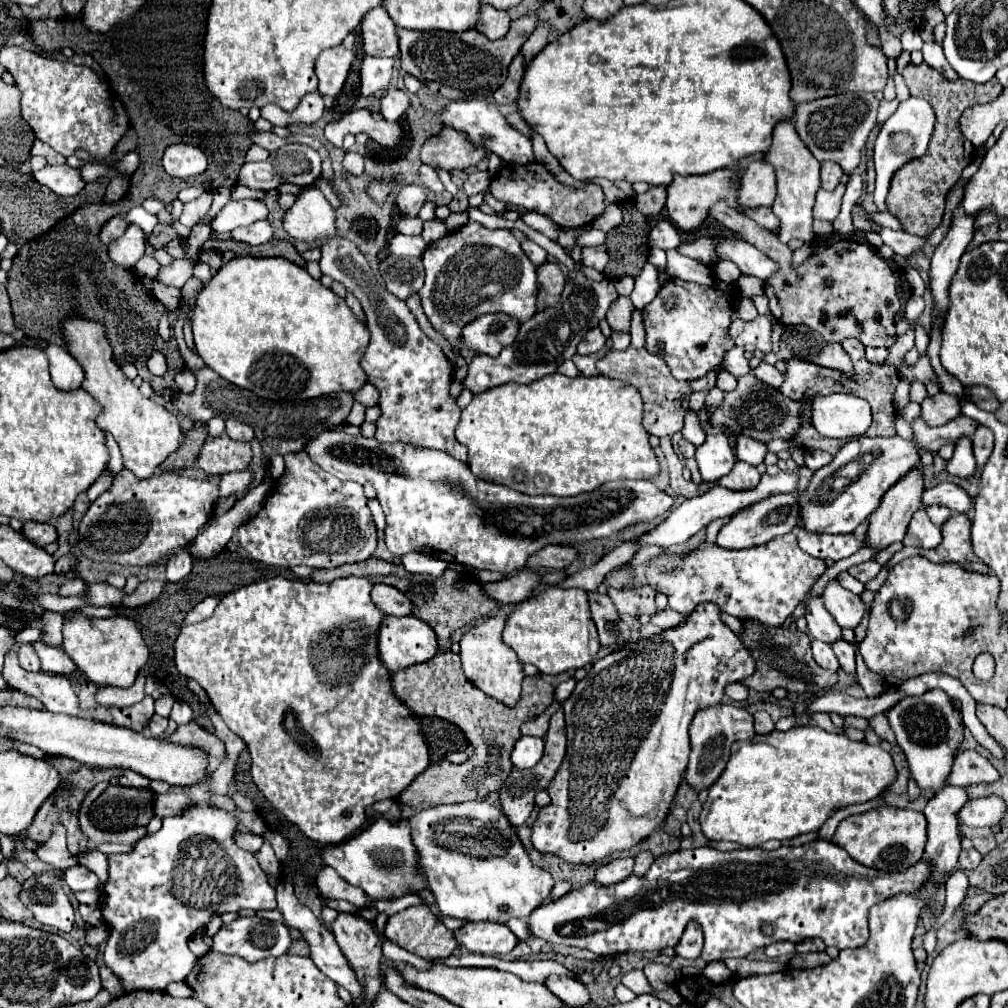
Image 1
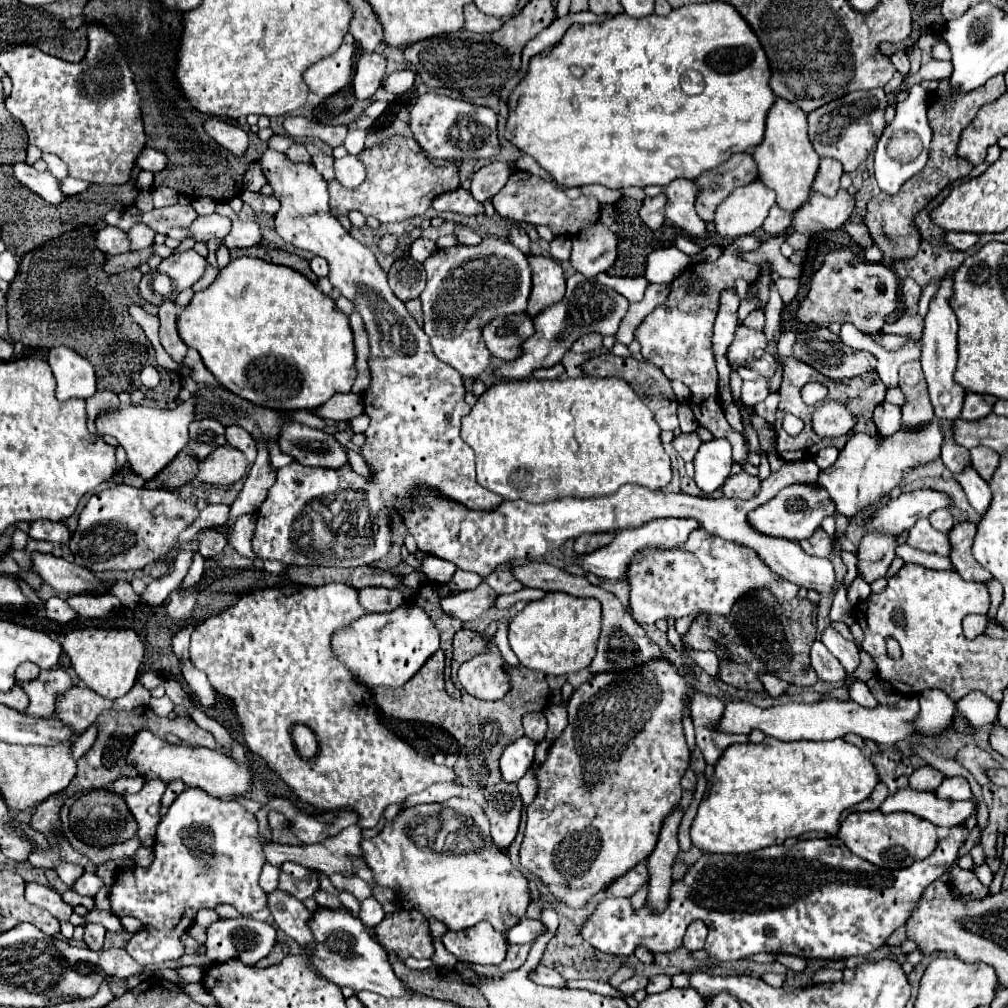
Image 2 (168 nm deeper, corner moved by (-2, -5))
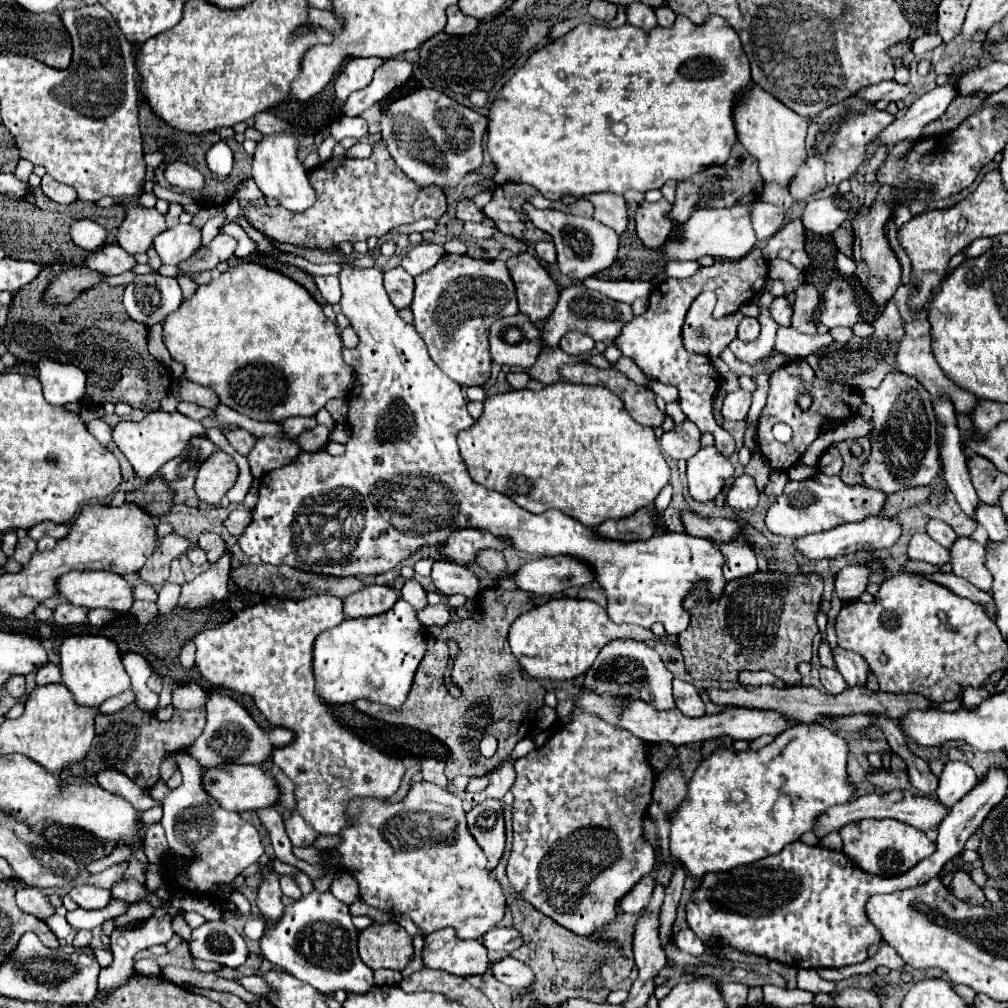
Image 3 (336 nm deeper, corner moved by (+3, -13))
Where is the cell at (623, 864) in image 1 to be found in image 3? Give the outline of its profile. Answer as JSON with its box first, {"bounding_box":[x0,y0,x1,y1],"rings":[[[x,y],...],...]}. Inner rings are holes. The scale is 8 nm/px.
{"bounding_box":[621,875,655,913],"rings":[[[645,875],[633,891],[629,891],[629,895],[621,901],[621,911],[625,913],[641,913],[647,905],[649,905],[649,899],[653,895],[653,889],[655,889],[655,879],[651,875]]]}

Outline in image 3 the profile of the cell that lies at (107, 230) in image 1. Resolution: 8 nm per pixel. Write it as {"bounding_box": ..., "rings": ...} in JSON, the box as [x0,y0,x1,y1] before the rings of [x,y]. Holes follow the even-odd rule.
{"bounding_box":[85,245,135,275],"rings":[[[103,245],[87,255],[85,265],[101,275],[121,275],[135,265],[135,259],[119,245]]]}

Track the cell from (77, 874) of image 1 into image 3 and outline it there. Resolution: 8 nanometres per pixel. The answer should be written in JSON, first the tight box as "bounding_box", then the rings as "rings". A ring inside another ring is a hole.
{"bounding_box":[69,885,111,909],"rings":[[[75,885],[69,891],[69,897],[81,909],[103,909],[111,901],[111,893],[107,889],[95,887],[95,885]]]}

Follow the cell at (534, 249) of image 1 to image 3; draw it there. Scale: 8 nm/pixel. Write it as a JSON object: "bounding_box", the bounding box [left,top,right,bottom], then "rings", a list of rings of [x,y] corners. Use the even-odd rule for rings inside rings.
{"bounding_box":[465,221,497,239],"rings":[[[481,221],[481,223],[465,223],[465,233],[473,239],[489,239],[497,235],[497,227],[493,227],[491,221]]]}

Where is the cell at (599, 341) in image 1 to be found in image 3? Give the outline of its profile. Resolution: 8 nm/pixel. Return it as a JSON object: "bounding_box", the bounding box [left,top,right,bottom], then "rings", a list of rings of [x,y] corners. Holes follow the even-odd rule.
{"bounding_box":[561,331,595,355],"rings":[[[569,331],[561,339],[561,349],[569,355],[583,355],[583,353],[589,353],[593,347],[595,347],[595,341],[589,339],[589,335],[583,335],[579,331]]]}

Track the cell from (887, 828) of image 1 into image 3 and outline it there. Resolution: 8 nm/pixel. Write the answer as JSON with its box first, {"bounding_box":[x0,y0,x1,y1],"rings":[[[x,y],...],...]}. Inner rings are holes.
{"bounding_box":[839,819,935,877],"rings":[[[863,819],[859,823],[845,825],[839,833],[843,837],[843,853],[857,867],[879,877],[899,877],[935,851],[935,843],[929,841],[921,829],[897,819]]]}

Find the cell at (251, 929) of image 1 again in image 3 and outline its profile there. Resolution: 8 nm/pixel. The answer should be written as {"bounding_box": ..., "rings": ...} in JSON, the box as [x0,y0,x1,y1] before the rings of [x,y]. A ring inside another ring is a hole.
{"bounding_box":[189,921,249,969],"rings":[[[205,921],[193,929],[189,951],[193,959],[219,961],[233,969],[243,965],[249,955],[245,937],[227,921]]]}

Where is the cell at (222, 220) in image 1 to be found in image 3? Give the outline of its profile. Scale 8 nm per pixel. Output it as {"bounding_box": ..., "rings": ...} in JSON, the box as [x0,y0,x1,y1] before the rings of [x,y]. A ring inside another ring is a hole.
{"bounding_box":[153,225,201,265],"rings":[[[175,225],[153,239],[153,249],[161,257],[163,265],[177,265],[201,245],[201,231],[193,225]]]}

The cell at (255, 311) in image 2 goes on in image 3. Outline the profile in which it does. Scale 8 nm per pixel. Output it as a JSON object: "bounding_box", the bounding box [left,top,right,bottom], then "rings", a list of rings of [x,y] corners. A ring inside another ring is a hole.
{"bounding_box":[163,263,355,423],"rings":[[[241,263],[241,265],[235,265],[231,269],[227,269],[225,273],[221,275],[215,275],[211,279],[211,283],[207,285],[199,285],[199,289],[195,291],[193,297],[185,299],[181,303],[181,307],[173,313],[169,313],[163,321],[163,343],[171,355],[173,361],[181,363],[185,367],[185,373],[183,377],[187,381],[193,381],[193,383],[199,383],[199,385],[205,385],[205,387],[211,387],[219,401],[231,409],[235,409],[237,413],[241,415],[247,415],[255,421],[273,421],[275,423],[281,423],[285,421],[287,417],[295,417],[295,415],[303,415],[303,417],[311,417],[315,415],[321,407],[325,407],[325,403],[329,399],[345,399],[355,383],[355,371],[343,361],[341,357],[341,339],[339,339],[339,333],[337,333],[337,327],[333,321],[329,321],[321,309],[321,305],[307,293],[307,289],[303,289],[299,283],[295,283],[293,279],[289,279],[287,275],[279,273],[279,271],[273,271],[273,269],[267,269],[259,263]]]}

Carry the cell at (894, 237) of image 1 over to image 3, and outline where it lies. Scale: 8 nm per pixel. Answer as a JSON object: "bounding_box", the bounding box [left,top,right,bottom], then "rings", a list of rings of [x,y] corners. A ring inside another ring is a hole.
{"bounding_box":[965,237,993,257],"rings":[[[983,237],[983,239],[973,241],[973,243],[965,249],[965,253],[967,253],[967,257],[979,257],[979,255],[981,255],[981,253],[985,253],[987,249],[991,249],[991,245],[993,245],[993,239]]]}

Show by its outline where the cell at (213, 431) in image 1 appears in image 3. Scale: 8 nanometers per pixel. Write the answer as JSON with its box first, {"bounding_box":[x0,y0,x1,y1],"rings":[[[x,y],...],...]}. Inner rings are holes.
{"bounding_box":[157,439,217,493],"rings":[[[193,439],[193,443],[189,443],[189,447],[185,447],[179,457],[165,463],[157,475],[167,483],[173,493],[191,491],[201,463],[211,453],[215,453],[215,449],[217,447],[209,439]]]}

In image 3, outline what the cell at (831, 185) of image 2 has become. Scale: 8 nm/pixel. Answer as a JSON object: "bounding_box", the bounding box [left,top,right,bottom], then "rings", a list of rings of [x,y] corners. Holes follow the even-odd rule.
{"bounding_box":[789,157,827,201],"rings":[[[807,157],[805,163],[793,175],[789,183],[789,191],[795,199],[805,201],[813,193],[823,189],[825,185],[827,185],[825,183],[825,163],[821,163],[821,159],[817,157]]]}

